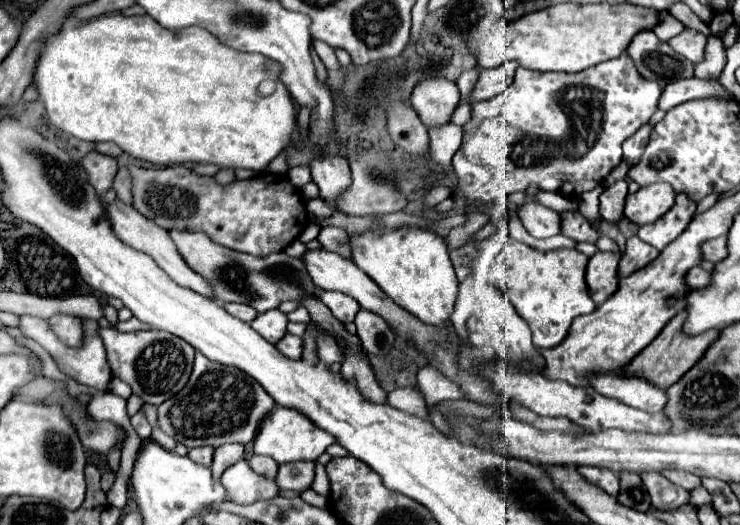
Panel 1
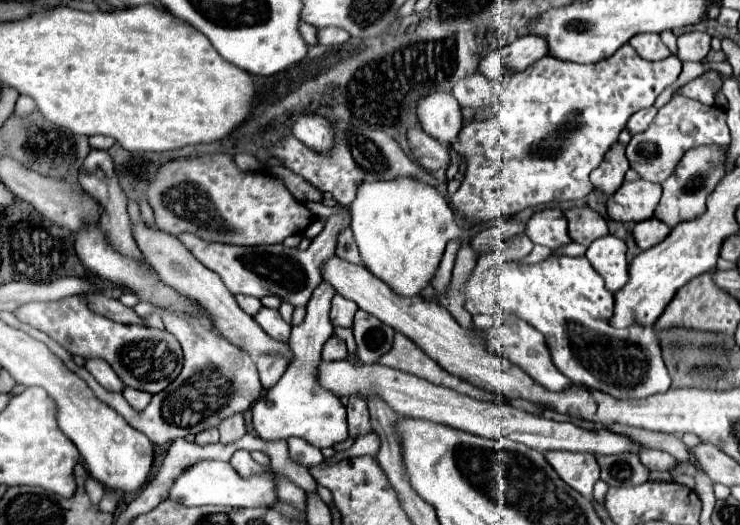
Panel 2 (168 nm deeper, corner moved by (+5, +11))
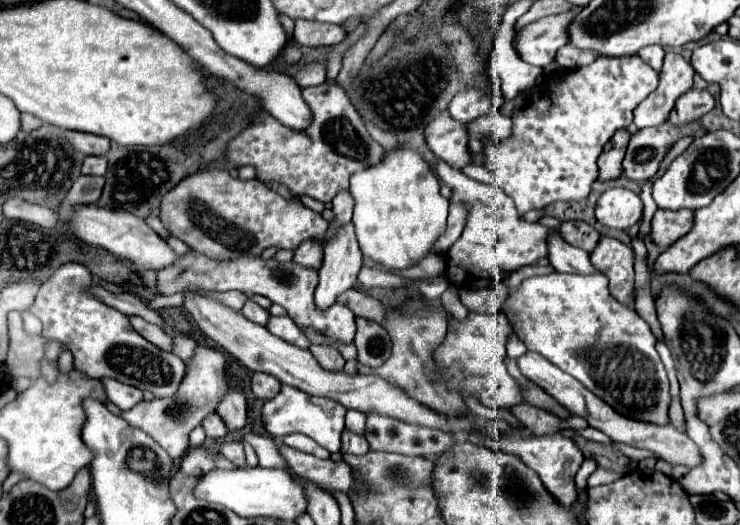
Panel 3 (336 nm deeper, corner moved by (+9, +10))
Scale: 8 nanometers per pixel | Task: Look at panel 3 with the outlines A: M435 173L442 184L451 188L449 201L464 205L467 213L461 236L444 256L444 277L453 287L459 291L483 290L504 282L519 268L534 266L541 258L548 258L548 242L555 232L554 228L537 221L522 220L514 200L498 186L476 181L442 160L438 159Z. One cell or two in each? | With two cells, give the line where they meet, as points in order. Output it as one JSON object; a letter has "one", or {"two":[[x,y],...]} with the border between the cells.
{"A":"one"}

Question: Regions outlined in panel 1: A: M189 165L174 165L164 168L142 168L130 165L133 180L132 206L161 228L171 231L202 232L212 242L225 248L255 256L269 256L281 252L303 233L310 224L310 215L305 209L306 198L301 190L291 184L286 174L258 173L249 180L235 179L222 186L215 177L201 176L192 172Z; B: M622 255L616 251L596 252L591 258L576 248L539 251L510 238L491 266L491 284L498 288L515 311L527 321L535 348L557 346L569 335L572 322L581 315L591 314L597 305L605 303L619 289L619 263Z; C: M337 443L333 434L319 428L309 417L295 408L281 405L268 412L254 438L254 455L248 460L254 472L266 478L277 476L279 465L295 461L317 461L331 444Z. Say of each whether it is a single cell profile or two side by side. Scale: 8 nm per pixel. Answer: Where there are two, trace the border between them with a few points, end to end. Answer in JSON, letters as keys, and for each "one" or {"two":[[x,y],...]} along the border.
{"A":"one","B":{"two":[[590,258],[586,263],[585,281],[589,295],[596,305]]},"C":{"two":[[254,454],[268,455],[280,464]]}}

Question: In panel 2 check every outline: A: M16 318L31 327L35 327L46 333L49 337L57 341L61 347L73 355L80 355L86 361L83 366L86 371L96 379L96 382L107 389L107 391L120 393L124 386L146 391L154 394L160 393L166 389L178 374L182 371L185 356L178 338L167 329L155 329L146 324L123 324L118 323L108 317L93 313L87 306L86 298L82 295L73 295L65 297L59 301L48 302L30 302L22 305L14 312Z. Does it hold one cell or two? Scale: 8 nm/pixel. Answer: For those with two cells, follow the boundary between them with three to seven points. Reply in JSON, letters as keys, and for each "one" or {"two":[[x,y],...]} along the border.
{"A":{"two":[[85,359],[92,356],[103,359],[125,385]]}}

